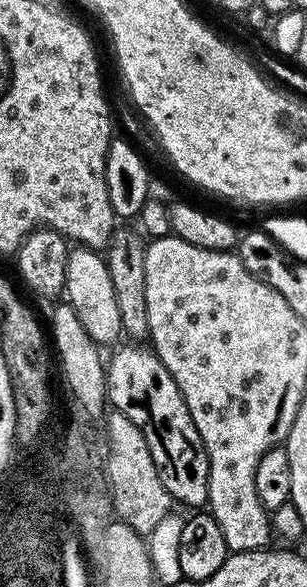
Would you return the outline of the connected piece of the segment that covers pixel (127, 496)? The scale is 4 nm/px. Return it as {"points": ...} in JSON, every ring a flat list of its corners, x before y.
{"points":[[111,410,106,423,108,433,108,475,112,509,117,520,126,522,140,536,147,537,158,527,158,523,171,514,174,507,172,496,162,486,154,466,153,456,146,445,145,436,136,424,130,422,122,412]]}

